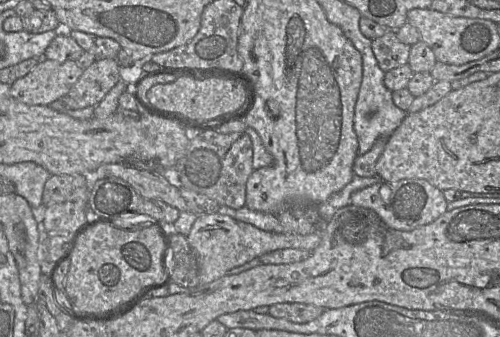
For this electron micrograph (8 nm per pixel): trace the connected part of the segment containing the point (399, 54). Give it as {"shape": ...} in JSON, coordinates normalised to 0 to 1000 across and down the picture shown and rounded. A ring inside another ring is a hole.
{"shape":[[[774,89],[768,104],[742,116],[744,151],[768,214],[816,187],[820,136],[804,128],[790,92]]]}

